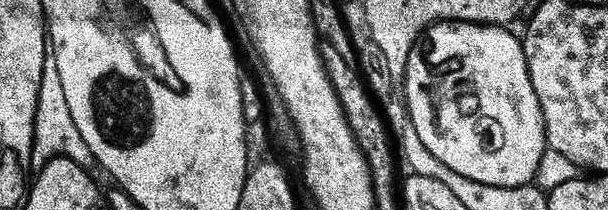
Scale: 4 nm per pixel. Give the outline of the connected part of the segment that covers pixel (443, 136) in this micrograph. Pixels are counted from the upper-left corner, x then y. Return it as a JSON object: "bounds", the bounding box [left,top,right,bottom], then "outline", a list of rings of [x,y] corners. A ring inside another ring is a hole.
{"bounds":[404,21,548,187],"outline":[[[439,21],[437,25],[430,26],[415,45],[408,59],[404,82],[406,110],[410,112],[410,118],[416,127],[416,135],[420,135],[424,147],[428,147],[428,151],[432,151],[432,155],[436,155],[436,159],[440,159],[444,167],[452,167],[456,175],[464,175],[464,179],[472,179],[488,187],[520,187],[531,184],[537,178],[540,159],[544,159],[548,148],[544,115],[540,107],[540,99],[536,95],[536,87],[532,87],[532,75],[528,71],[522,41],[514,38],[510,32],[509,28],[496,25],[469,25],[466,21]]]}

